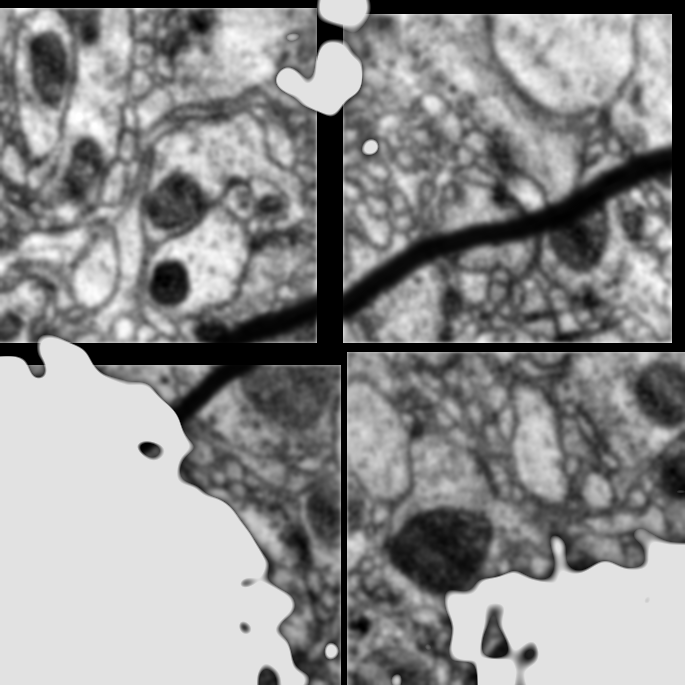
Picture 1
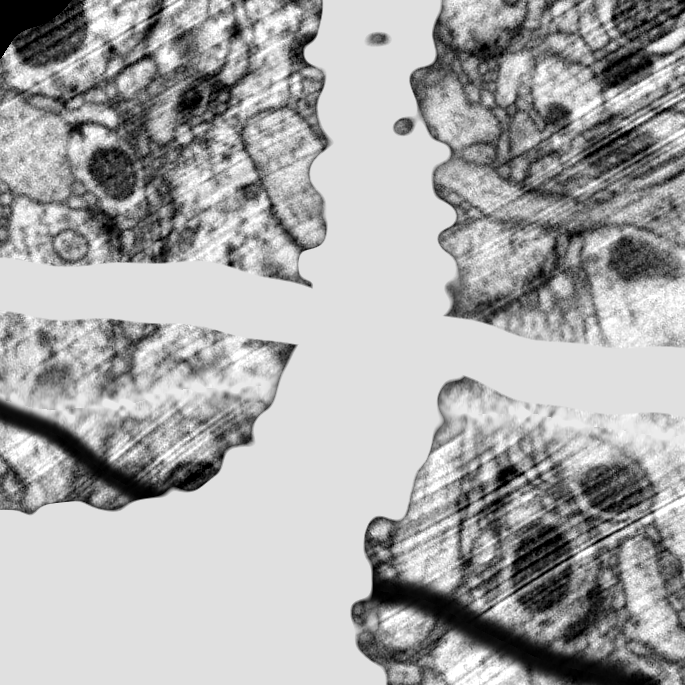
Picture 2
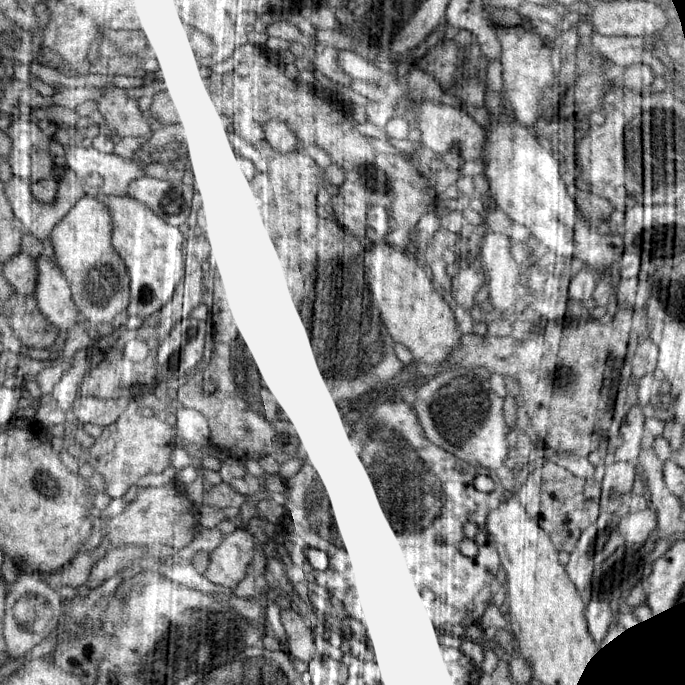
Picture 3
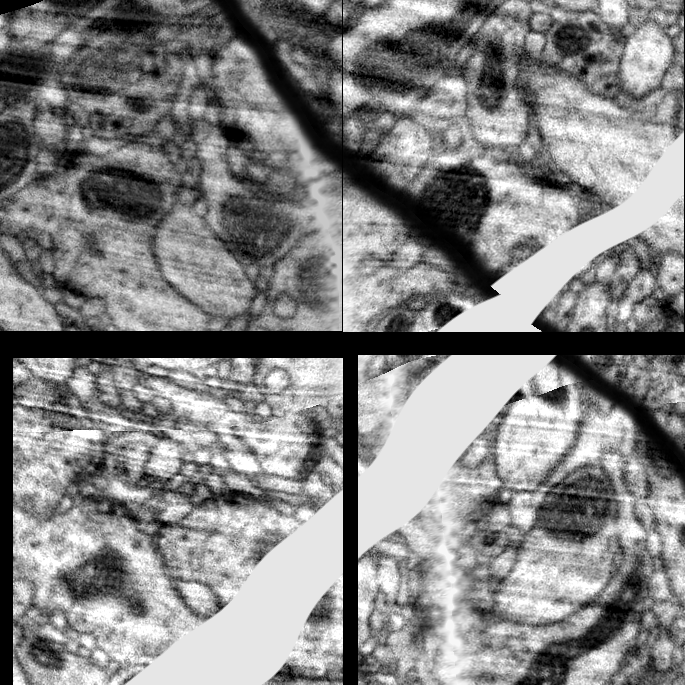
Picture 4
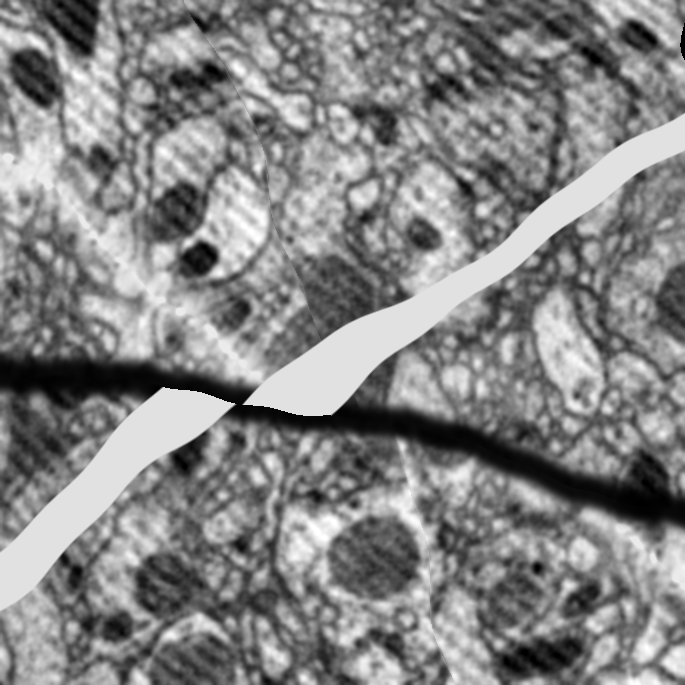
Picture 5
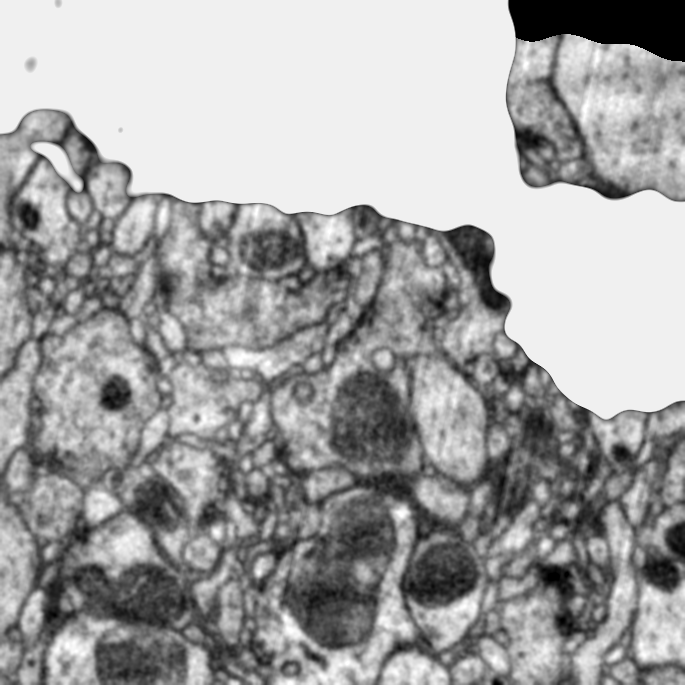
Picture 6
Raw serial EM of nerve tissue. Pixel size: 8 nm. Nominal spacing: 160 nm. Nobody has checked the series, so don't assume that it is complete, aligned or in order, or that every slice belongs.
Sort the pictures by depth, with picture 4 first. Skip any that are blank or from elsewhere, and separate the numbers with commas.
4, 1, 5, 3, 6, 2

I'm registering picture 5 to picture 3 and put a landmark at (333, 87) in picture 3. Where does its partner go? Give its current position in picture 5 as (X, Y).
(410, 100)

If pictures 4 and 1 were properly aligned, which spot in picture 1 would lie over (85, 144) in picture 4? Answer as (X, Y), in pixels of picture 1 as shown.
(435, 626)

